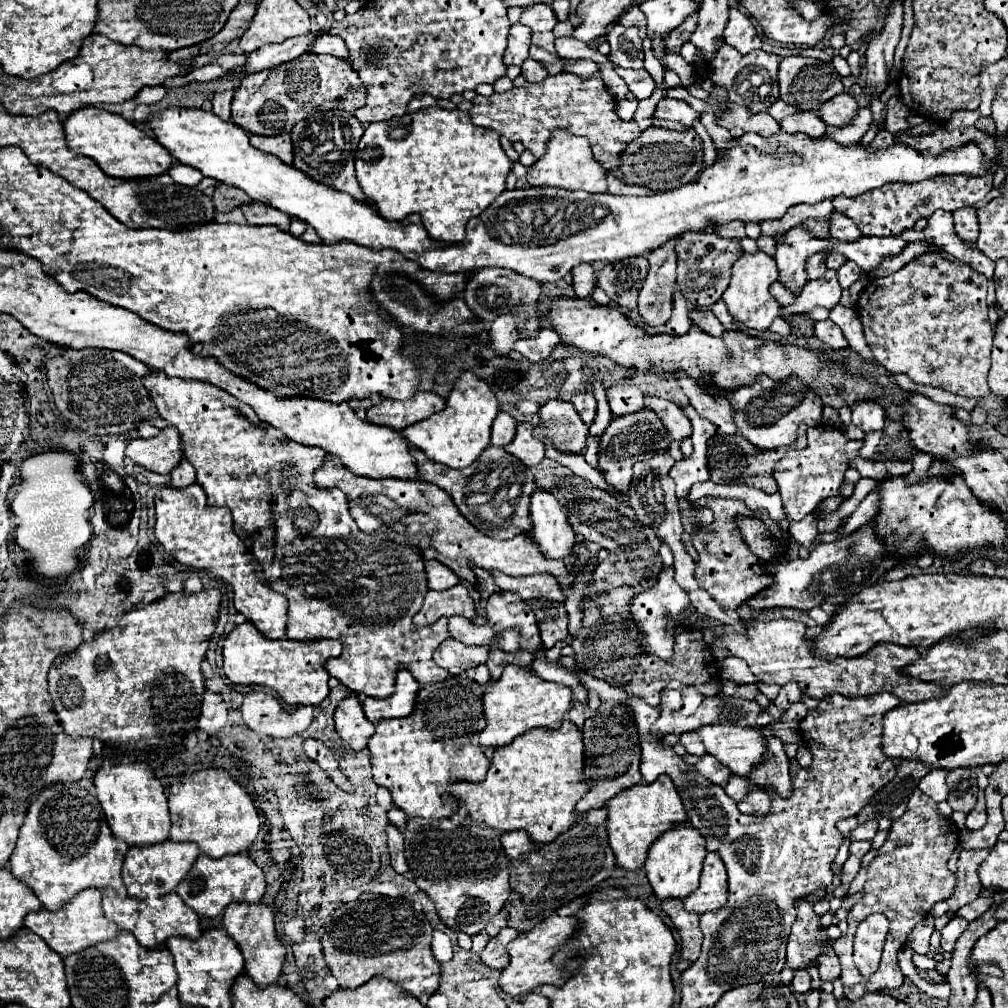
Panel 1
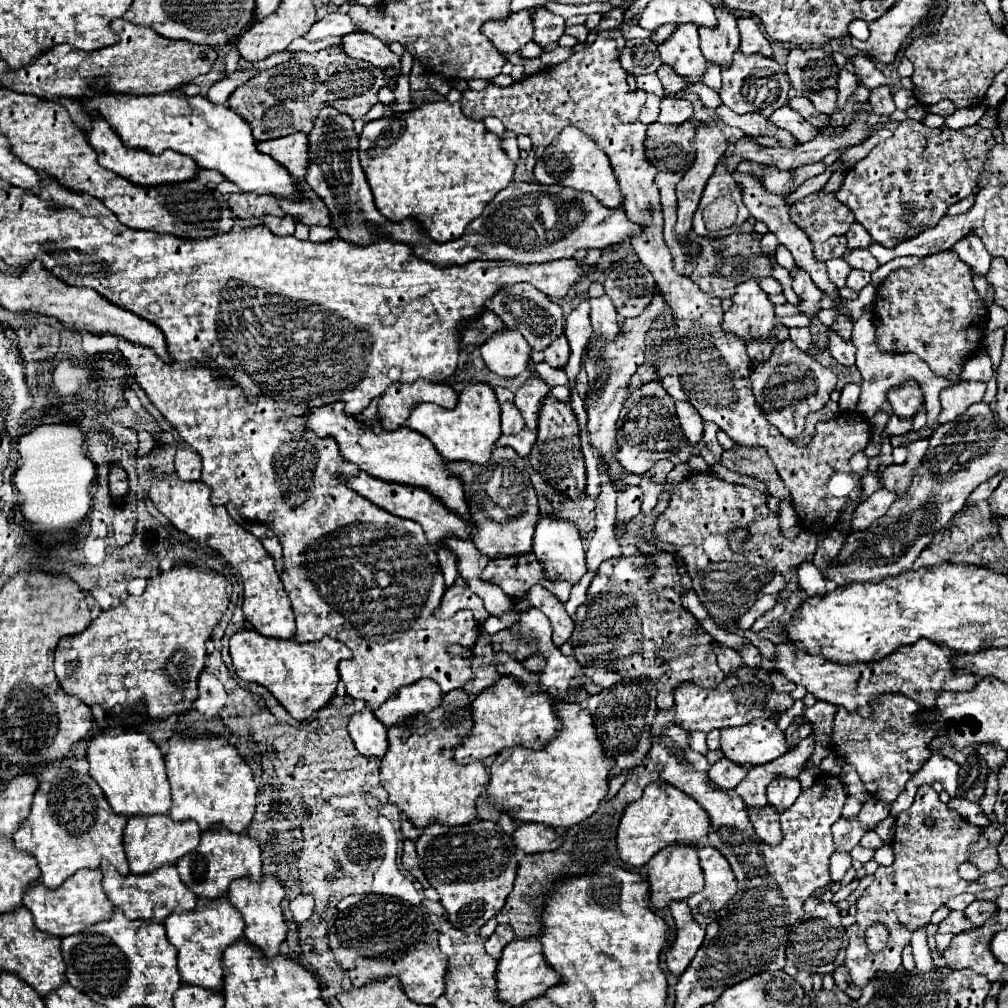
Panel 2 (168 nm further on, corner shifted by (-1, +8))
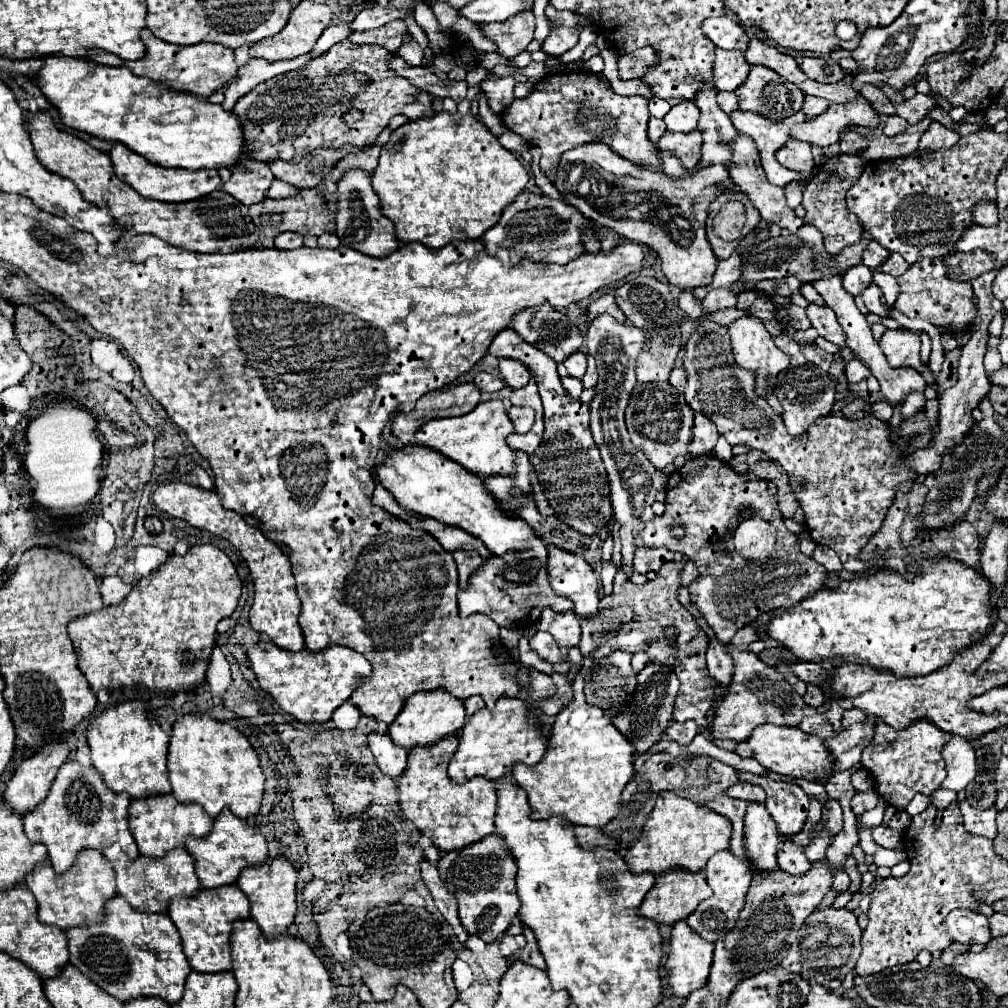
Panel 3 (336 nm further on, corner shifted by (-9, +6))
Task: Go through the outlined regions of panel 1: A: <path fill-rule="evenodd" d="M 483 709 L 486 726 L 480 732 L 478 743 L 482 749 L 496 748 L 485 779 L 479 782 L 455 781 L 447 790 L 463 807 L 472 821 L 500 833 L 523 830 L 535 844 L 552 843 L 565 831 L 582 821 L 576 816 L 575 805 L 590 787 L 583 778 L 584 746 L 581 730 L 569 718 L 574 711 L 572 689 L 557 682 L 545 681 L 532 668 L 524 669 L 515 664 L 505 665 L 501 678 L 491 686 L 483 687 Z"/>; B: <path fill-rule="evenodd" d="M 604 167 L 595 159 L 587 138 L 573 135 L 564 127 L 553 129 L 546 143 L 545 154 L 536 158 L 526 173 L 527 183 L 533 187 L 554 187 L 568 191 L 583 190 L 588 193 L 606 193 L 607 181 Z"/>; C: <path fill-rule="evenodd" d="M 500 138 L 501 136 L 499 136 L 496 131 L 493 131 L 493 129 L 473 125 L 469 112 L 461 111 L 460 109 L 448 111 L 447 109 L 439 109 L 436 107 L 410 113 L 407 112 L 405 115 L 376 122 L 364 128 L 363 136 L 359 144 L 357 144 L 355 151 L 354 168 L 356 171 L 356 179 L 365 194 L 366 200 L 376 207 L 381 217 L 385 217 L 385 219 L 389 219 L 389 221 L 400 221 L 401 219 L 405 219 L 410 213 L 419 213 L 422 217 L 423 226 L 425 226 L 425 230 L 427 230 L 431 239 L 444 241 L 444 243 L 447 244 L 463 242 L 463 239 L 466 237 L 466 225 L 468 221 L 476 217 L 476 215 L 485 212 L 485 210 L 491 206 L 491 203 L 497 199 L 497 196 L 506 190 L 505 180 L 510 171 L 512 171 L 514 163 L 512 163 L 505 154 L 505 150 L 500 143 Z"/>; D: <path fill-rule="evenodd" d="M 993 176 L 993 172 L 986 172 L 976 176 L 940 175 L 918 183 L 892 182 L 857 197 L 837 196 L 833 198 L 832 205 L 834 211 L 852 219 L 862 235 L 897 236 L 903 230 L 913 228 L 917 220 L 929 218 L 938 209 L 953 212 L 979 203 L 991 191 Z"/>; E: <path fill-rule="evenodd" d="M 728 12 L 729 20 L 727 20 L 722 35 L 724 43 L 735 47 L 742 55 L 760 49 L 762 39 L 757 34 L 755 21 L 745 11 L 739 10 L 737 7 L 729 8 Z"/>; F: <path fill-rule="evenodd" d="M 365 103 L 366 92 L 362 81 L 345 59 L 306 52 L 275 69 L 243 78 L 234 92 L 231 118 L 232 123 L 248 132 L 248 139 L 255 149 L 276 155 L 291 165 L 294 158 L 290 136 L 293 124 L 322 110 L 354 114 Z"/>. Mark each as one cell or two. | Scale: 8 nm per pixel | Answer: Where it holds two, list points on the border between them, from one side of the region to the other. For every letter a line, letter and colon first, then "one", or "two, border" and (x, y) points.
A: two, border (568, 716), (550, 728), (533, 727), (496, 748)
B: one
C: one
D: one
E: one
F: two, border (248, 133), (253, 132), (266, 135), (281, 132), (289, 133)

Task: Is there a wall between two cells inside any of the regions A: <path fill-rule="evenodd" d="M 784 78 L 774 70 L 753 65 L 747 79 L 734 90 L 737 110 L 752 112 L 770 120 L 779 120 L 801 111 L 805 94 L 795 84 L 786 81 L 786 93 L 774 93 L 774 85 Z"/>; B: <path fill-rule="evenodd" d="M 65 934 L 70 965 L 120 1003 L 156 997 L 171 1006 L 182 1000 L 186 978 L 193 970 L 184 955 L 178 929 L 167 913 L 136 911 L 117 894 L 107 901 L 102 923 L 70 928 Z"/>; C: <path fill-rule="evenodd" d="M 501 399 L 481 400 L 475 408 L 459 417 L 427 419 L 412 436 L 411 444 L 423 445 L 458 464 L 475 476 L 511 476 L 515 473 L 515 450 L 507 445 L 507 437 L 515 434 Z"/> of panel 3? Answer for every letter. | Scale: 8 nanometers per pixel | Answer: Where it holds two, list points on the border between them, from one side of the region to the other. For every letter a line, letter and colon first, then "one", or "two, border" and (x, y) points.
A: one
B: one
C: one

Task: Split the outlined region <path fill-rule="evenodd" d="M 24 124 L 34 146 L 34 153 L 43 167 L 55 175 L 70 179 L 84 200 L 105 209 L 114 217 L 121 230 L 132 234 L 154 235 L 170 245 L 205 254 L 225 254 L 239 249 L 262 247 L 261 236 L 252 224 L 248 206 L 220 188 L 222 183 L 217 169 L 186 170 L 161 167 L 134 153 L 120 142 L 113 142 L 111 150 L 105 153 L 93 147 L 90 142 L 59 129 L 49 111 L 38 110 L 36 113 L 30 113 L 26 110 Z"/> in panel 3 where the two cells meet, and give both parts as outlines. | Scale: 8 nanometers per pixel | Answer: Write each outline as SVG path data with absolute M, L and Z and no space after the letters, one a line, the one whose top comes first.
M26 110L24 124L34 146L34 153L43 167L55 175L70 179L84 200L105 209L114 217L121 230L132 234L154 235L170 245L205 254L225 254L239 249L262 247L261 236L252 224L248 206L220 187L193 201L169 203L147 199L114 174L108 153L59 129L49 111L30 113Z
M113 142L108 154L114 174L147 199L169 203L193 201L213 193L222 184L217 169L186 170L184 168L161 167L161 165L151 163L142 155L134 153L120 142Z

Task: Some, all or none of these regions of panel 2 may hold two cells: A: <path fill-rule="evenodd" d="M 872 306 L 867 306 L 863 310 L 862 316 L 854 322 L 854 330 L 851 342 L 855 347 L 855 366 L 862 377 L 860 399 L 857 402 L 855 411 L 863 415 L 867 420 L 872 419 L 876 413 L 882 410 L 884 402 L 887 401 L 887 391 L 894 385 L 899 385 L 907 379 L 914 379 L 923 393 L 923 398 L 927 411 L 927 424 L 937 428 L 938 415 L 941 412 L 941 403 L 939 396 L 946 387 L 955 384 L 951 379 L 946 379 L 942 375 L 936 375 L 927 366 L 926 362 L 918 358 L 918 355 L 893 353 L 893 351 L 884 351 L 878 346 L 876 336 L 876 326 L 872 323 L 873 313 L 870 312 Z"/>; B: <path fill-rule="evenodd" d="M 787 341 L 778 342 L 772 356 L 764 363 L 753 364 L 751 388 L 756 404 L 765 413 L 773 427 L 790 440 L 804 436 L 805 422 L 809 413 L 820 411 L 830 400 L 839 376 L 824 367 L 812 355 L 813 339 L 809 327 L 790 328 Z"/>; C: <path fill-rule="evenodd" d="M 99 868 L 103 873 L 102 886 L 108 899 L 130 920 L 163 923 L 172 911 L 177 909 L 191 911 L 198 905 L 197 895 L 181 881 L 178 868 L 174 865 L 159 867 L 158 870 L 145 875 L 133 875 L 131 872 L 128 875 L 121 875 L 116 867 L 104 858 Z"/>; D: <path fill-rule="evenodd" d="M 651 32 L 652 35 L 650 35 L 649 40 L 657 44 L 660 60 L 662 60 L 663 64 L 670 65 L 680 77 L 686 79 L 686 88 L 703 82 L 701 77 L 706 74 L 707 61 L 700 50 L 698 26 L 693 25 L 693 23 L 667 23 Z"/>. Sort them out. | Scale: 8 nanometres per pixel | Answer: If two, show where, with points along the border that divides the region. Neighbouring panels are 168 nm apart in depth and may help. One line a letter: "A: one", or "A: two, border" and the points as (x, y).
A: one
B: two, border (789, 338), (795, 346), (811, 353)
C: one
D: two, border (678, 24), (665, 41), (657, 44)

